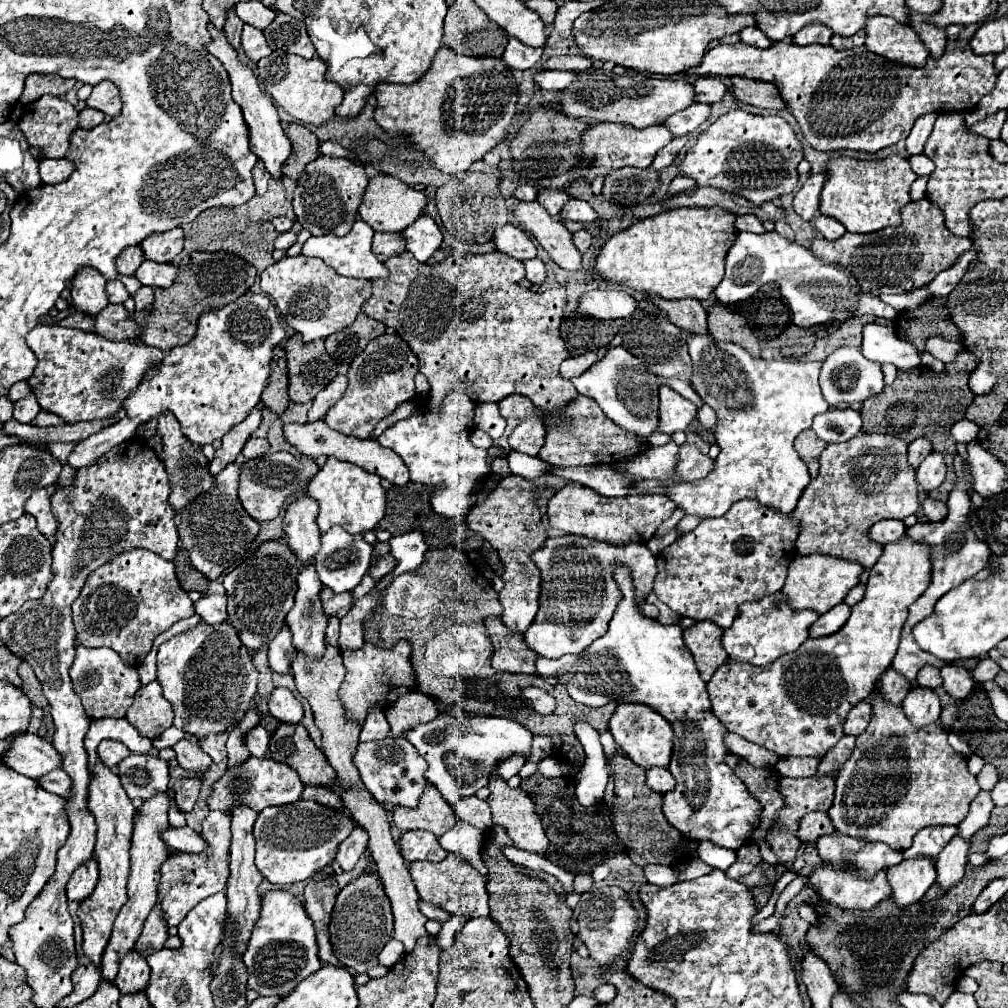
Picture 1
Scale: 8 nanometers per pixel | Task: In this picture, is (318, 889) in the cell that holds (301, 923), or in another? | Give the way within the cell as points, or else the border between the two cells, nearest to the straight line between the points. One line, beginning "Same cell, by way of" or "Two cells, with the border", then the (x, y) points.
Two cells, with the border (304, 905), (307, 916), (313, 920), (315, 925), (317, 944), (319, 945), (318, 955), (322, 965)

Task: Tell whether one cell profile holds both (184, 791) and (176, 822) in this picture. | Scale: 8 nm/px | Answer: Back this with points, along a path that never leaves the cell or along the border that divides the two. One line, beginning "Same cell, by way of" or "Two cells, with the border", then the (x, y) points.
Two cells, with the border (172, 789), (174, 790), (174, 799), (176, 805), (179, 807), (179, 810), (182, 811), (182, 813), (185, 813), (186, 815)

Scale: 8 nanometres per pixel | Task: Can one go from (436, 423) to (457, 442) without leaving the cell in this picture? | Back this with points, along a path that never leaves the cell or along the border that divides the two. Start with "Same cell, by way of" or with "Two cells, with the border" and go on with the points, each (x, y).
Same cell, by way of (446, 433)

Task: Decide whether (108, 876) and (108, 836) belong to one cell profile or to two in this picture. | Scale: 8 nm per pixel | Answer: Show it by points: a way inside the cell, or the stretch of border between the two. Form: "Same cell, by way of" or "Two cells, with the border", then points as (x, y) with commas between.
Same cell, by way of (99, 851)

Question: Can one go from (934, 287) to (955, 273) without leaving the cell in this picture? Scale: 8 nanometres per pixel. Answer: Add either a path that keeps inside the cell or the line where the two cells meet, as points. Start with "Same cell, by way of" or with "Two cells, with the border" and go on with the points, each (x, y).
Same cell, by way of (945, 278)

